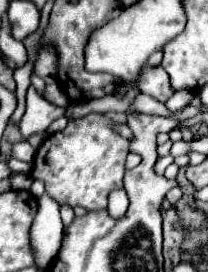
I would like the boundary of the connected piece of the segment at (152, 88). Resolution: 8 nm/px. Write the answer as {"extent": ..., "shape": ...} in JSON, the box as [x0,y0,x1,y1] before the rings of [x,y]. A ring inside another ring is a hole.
{"extent":[138,65,173,101],"shape":[[[161,65],[145,67],[141,71],[138,87],[157,101],[167,101],[173,95],[173,91],[169,91],[169,75]]]}

